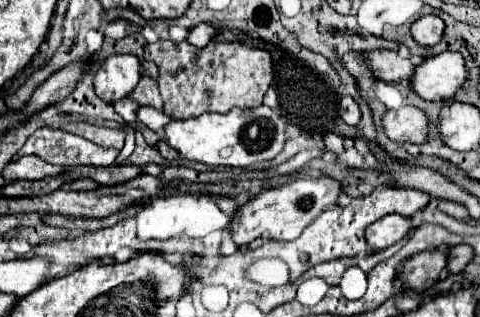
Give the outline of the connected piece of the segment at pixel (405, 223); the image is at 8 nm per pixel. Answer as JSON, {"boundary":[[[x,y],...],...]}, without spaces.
{"boundary":[[[385,215],[365,229],[365,241],[375,249],[387,249],[389,245],[401,241],[411,231],[411,219],[401,215]]]}

